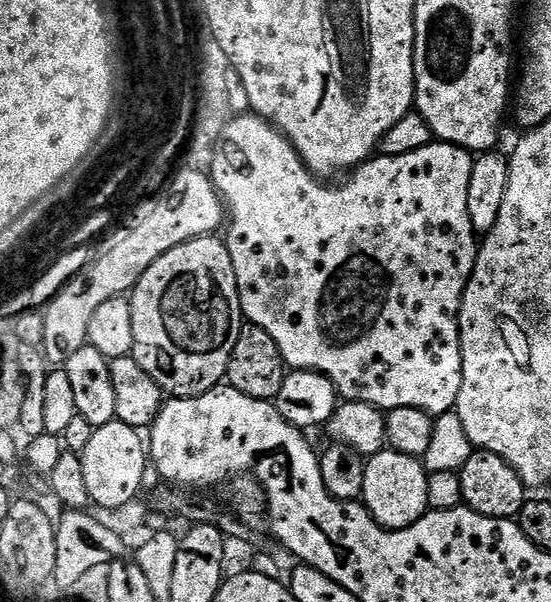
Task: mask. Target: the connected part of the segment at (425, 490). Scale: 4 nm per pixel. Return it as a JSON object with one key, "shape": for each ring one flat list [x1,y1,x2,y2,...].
{"shape":[[386,449,377,455,368,456,360,494,363,504,375,521,391,531,402,531,419,521,426,511,430,510,429,475,421,479,422,471,417,471,422,460,417,458,413,463,409,463,412,456,401,459,402,455,403,453,398,451]]}

